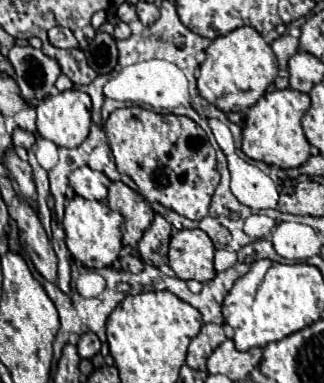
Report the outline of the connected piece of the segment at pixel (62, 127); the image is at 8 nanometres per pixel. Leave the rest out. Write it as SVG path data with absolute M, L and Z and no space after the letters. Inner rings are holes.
M66 90L42 100L36 108L36 126L42 138L52 140L56 146L76 148L90 130L92 102L80 90Z

